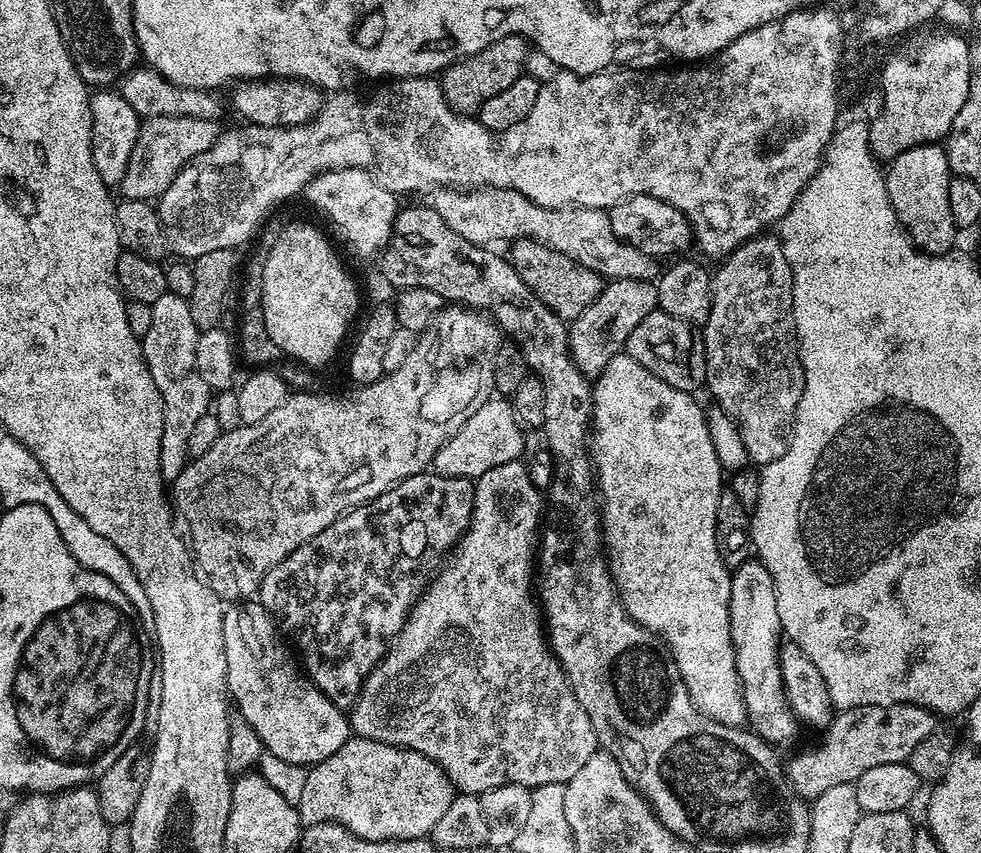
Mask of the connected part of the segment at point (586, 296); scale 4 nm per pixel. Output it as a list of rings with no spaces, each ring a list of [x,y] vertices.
[[[513,240],[510,248],[510,259],[514,270],[518,270],[521,285],[527,291],[529,288],[530,291],[536,292],[537,298],[548,307],[545,309],[559,320],[571,322],[578,319],[584,309],[593,304],[604,290],[605,277],[574,262],[574,258],[566,258],[566,254],[551,249],[548,245],[532,240]]]

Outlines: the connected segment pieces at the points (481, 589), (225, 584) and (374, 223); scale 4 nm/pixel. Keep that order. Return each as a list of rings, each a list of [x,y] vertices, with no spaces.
[[[523,459],[511,460],[502,466],[494,466],[494,470],[486,470],[486,474],[479,476],[474,484],[474,507],[472,509],[472,521],[470,522],[470,526],[464,531],[464,536],[460,539],[460,543],[456,545],[454,551],[447,557],[446,563],[441,567],[440,571],[436,573],[432,583],[425,588],[423,595],[416,601],[415,607],[412,608],[412,613],[408,615],[408,620],[404,623],[404,629],[396,635],[396,639],[393,640],[392,646],[388,649],[384,659],[377,664],[375,670],[364,680],[364,685],[360,691],[360,697],[350,709],[350,728],[356,736],[361,736],[362,738],[373,740],[374,742],[386,742],[390,746],[409,748],[418,754],[426,754],[426,758],[430,758],[442,766],[444,773],[452,779],[453,785],[455,785],[461,793],[470,796],[479,796],[480,793],[486,790],[494,790],[495,788],[506,786],[507,784],[517,784],[518,786],[526,786],[531,789],[537,788],[538,786],[550,786],[551,784],[565,785],[570,778],[574,778],[574,774],[578,774],[578,770],[582,770],[582,766],[586,766],[586,762],[590,762],[592,755],[598,751],[598,741],[594,726],[590,722],[586,710],[580,705],[579,695],[570,686],[570,682],[566,678],[566,674],[562,670],[558,658],[552,652],[546,635],[546,621],[542,615],[542,608],[538,603],[537,597],[534,595],[534,576],[532,580],[532,568],[534,572],[534,565],[538,560],[538,552],[536,549],[538,544],[538,533],[542,528],[542,513],[545,511],[545,508],[545,497],[542,495],[541,489],[536,488],[534,482],[530,482],[528,466]]]
[[[463,306],[445,307],[432,327],[436,329],[436,332],[428,332],[428,340],[424,340],[424,344],[420,344],[420,352],[416,352],[416,364],[404,364],[404,372],[400,372],[400,376],[392,376],[392,380],[379,380],[373,384],[357,387],[352,390],[356,392],[350,393],[349,396],[327,396],[324,392],[293,391],[288,400],[282,402],[282,406],[274,414],[270,414],[267,427],[260,430],[265,430],[265,432],[258,433],[252,440],[253,429],[248,426],[238,427],[238,436],[233,432],[221,431],[214,446],[211,446],[202,458],[183,465],[177,471],[180,473],[176,476],[176,485],[173,488],[171,485],[170,488],[175,511],[179,515],[181,512],[185,522],[188,523],[186,536],[190,541],[190,552],[194,557],[194,564],[199,575],[206,581],[208,589],[220,597],[221,601],[244,602],[255,597],[259,593],[262,578],[266,578],[266,574],[272,572],[274,566],[278,566],[278,562],[282,562],[291,552],[298,550],[298,546],[302,546],[306,542],[310,542],[310,538],[322,534],[322,530],[329,528],[344,513],[352,511],[353,508],[360,508],[363,504],[369,504],[371,500],[377,500],[382,493],[390,491],[406,478],[425,471],[435,461],[441,446],[450,438],[454,438],[468,419],[487,400],[493,399],[492,387],[498,382],[498,376],[494,372],[494,356],[499,354],[502,347],[501,329],[491,319]]]
[[[343,168],[338,172],[325,171],[323,175],[311,177],[306,189],[309,202],[328,212],[329,218],[340,227],[341,234],[352,243],[352,248],[358,255],[375,257],[388,247],[388,242],[392,239],[392,224],[396,221],[398,211],[397,193],[386,190],[386,186],[366,174],[366,170]]]

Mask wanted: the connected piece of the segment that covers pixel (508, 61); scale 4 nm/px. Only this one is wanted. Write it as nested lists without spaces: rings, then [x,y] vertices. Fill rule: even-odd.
[[[508,36],[487,46],[480,53],[451,64],[439,77],[448,105],[461,114],[479,113],[480,107],[490,98],[494,98],[494,94],[506,90],[519,76],[525,75],[529,51],[529,41]]]

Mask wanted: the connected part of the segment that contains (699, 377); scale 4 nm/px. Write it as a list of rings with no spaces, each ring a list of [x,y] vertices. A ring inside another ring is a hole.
[[[659,310],[650,313],[646,318],[642,318],[642,322],[638,322],[638,326],[630,334],[630,338],[626,338],[624,352],[630,358],[634,358],[634,362],[646,366],[646,370],[650,370],[650,374],[654,374],[658,378],[662,378],[662,382],[674,386],[674,390],[696,394],[699,393],[699,388],[703,389],[705,387],[707,374],[704,341],[701,333],[693,325],[689,324],[687,320],[674,318],[670,314]]]

